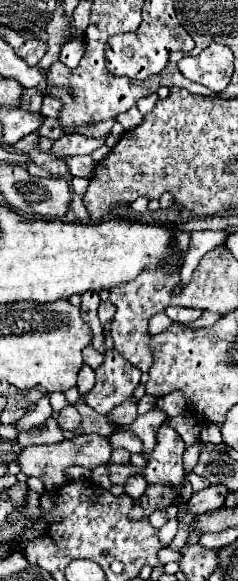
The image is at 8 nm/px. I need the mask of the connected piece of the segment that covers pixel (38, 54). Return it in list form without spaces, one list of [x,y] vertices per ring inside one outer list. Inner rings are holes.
[[[40,39],[26,41],[20,49],[16,49],[16,55],[20,59],[24,59],[28,65],[38,65],[38,61],[44,57],[44,53],[46,53],[46,41],[40,41]]]

